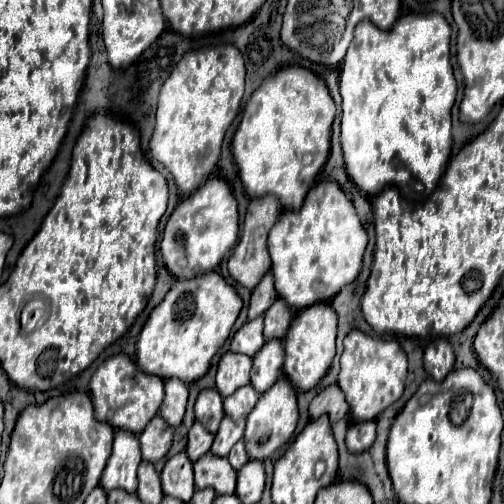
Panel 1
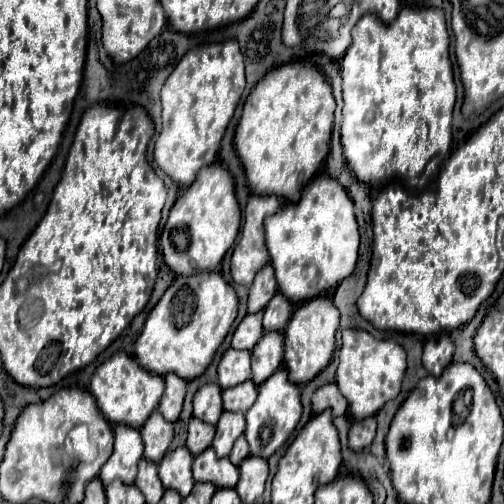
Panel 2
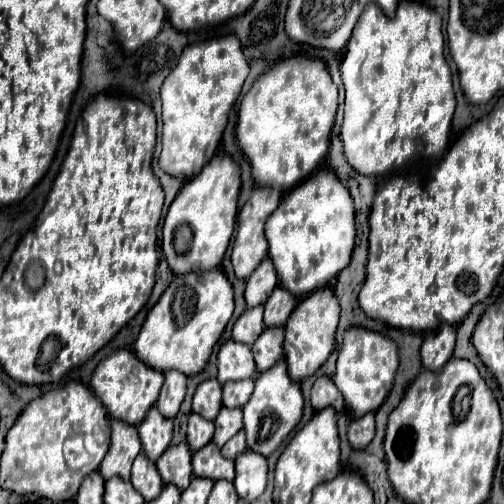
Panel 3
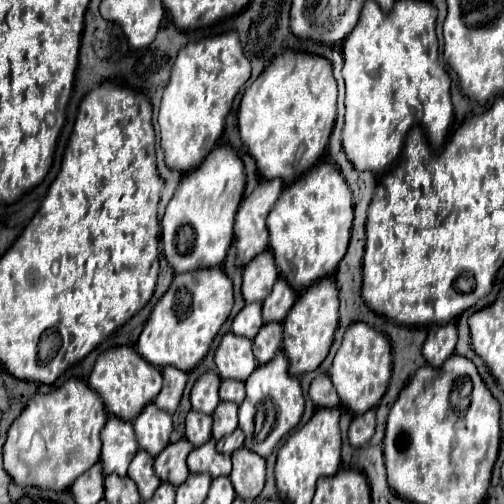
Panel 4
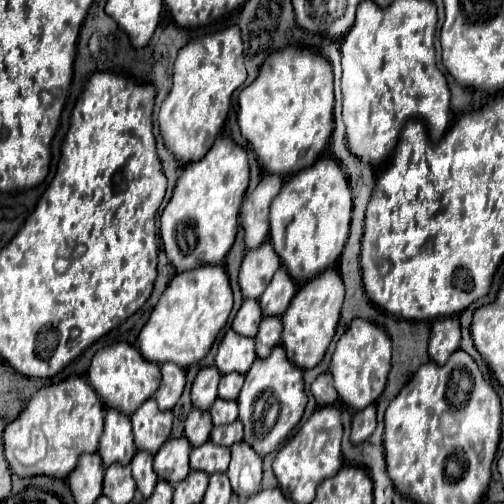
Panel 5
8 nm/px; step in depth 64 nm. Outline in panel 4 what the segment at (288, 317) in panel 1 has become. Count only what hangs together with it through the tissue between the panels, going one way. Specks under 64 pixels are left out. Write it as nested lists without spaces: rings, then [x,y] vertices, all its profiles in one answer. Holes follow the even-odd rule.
[[[278,276],[272,292],[262,302],[262,316],[264,322],[282,322],[288,314],[288,308],[292,308],[296,300],[294,288],[284,280],[284,276]]]

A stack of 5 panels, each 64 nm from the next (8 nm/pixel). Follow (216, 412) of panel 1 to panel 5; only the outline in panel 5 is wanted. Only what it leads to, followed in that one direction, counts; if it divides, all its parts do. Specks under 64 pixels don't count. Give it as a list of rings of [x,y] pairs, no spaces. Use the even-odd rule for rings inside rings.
[[[206,366],[198,372],[192,384],[192,404],[196,408],[208,410],[212,406],[212,400],[216,400],[218,380],[220,380],[220,372],[216,366]]]

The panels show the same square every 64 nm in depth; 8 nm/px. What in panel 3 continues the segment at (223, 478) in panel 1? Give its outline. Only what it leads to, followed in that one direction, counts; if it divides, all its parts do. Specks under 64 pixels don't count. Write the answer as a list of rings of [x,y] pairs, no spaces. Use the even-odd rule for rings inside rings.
[[[212,442],[192,454],[192,470],[194,476],[206,476],[212,480],[234,480],[234,462],[224,458],[218,446]]]

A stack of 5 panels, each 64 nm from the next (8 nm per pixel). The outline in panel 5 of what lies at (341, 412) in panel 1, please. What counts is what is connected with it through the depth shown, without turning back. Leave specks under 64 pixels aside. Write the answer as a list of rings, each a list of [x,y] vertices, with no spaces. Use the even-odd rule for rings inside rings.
[[[324,372],[320,374],[314,384],[312,384],[312,394],[318,402],[318,406],[328,406],[328,404],[334,404],[336,398],[338,398],[338,392],[332,384],[332,374],[330,372]]]

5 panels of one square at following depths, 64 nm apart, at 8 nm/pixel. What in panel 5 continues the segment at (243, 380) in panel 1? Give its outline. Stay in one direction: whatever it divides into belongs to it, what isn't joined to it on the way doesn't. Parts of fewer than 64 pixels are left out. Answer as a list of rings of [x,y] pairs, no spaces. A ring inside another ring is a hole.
[[[228,330],[216,354],[216,368],[220,370],[220,374],[228,374],[228,372],[246,374],[254,360],[256,360],[254,338]]]

